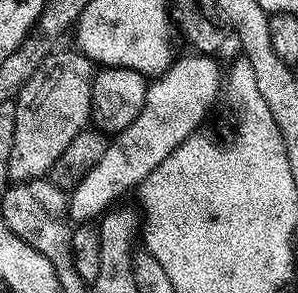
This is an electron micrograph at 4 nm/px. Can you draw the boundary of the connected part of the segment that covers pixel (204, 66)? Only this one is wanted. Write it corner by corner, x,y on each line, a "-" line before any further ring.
189,56
182,57
179,61
177,58
165,73
157,74
147,84
144,107
140,111
140,115
136,115
136,119
132,119
132,123
128,123
128,127
124,127
124,131
115,133
110,137
110,146
108,151
104,151
100,163
96,163
96,167
92,167
92,171
88,171
88,175
84,175
84,179
80,179
77,187
69,190
68,216
71,222
97,222
107,209
122,199
117,199
117,197
124,196
129,189
137,190
142,181
148,179
148,175
152,175
152,171
156,171
156,167
160,167
160,163
164,163
164,159
168,159
168,155
172,155
172,151
176,151
176,147
180,147
180,143
184,143
184,139
188,139
192,134
199,132
201,125
198,124
205,119
206,112
213,107
218,92
223,92
224,69
222,71
221,67
214,62
217,60
213,56

